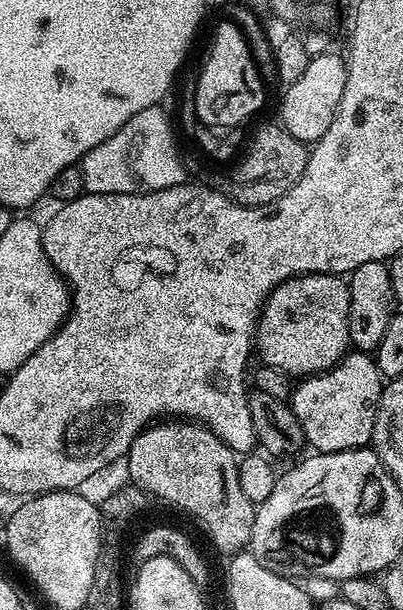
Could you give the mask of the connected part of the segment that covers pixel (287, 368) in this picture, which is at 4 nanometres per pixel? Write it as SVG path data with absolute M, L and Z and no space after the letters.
M305 273L282 281L266 296L254 330L256 353L257 356L258 353L262 356L261 364L284 371L294 379L310 377L313 373L323 373L324 370L331 369L351 348L348 335L349 306L350 287L345 276L332 273Z

